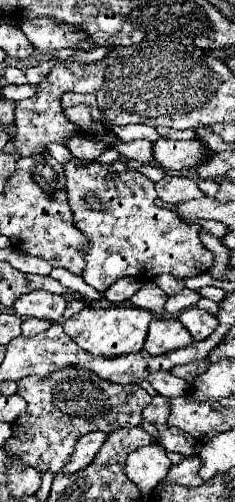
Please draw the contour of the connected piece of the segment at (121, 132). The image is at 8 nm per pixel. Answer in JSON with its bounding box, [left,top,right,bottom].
[112,125,158,143]

